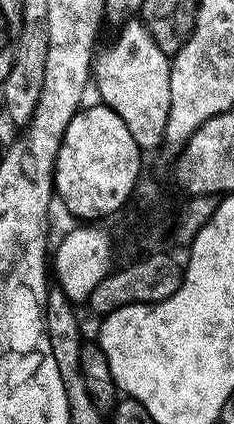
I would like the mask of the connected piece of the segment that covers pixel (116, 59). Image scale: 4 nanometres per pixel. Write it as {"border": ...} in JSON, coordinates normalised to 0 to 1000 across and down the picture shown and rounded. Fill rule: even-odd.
{"border":[[[543,50],[513,64],[526,66],[513,68],[509,85],[462,106],[457,120],[427,118],[402,132],[397,205],[423,212],[423,224],[440,231],[427,233],[436,250],[479,252],[500,276],[534,285],[534,304],[568,314],[568,333],[585,333],[594,349],[628,351],[628,347],[662,344],[675,349],[697,335],[709,281],[722,276],[722,191],[735,142],[679,113],[671,97],[654,97],[637,68],[607,50]]]}

